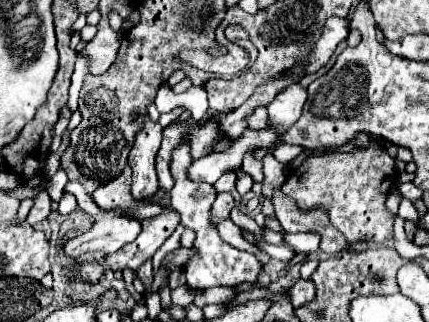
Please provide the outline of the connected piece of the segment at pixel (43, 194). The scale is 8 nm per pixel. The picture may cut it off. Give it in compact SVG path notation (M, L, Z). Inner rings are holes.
M40 191L36 197L34 197L34 207L30 209L30 213L28 213L28 223L30 225L36 225L36 223L40 223L40 221L44 221L48 215L50 215L50 195L48 195L48 191Z

